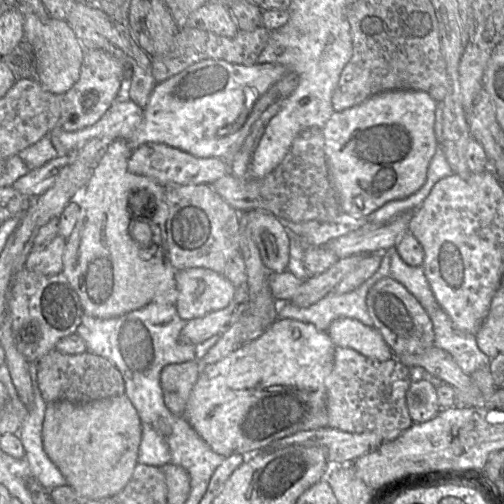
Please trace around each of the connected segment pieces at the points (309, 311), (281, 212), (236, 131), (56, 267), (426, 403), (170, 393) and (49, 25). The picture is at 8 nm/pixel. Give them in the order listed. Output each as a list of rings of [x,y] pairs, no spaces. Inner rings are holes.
[[[388,249],[382,252],[382,261],[376,273],[363,282],[355,290],[340,295],[334,294],[333,291],[331,291],[317,303],[305,308],[298,307],[291,302],[280,302],[278,308],[278,317],[279,319],[294,319],[304,323],[311,323],[318,330],[325,332],[327,332],[330,324],[338,318],[356,319],[364,325],[371,327],[373,326],[373,321],[368,313],[366,304],[367,294],[378,281],[390,276],[390,264],[390,249]]]
[[[303,129],[294,139],[283,161],[263,178],[238,178],[231,173],[212,184],[213,189],[236,211],[266,210],[278,219],[294,223],[316,220],[320,223],[341,221],[346,215],[333,185],[324,150],[322,129]]]
[[[202,60],[156,84],[144,109],[142,123],[128,139],[132,150],[146,143],[163,143],[200,158],[221,158],[228,162],[239,150],[237,139],[255,103],[287,73],[281,64],[244,66],[223,60]]]
[[[57,235],[41,250],[32,250],[28,255],[25,267],[43,275],[56,275],[63,271],[63,256],[66,249],[66,239]]]
[[[415,376],[406,393],[406,404],[414,424],[431,420],[441,408],[436,387],[421,376]]]
[[[198,360],[164,367],[161,372],[161,386],[168,409],[183,417],[192,389],[199,377]]]
[[[23,13],[25,39],[34,50],[38,81],[48,91],[63,96],[78,81],[86,50],[67,21],[53,17],[41,20],[34,13]]]

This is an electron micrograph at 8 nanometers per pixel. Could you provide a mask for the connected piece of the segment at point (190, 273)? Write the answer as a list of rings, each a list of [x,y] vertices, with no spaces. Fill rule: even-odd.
[[[206,268],[176,272],[179,316],[186,322],[227,307],[236,287],[222,274]]]

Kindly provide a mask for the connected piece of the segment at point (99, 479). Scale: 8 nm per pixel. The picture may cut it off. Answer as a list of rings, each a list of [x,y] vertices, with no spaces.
[[[127,396],[85,403],[47,403],[42,428],[43,447],[69,485],[82,497],[98,500],[118,494],[138,464],[142,422]]]

